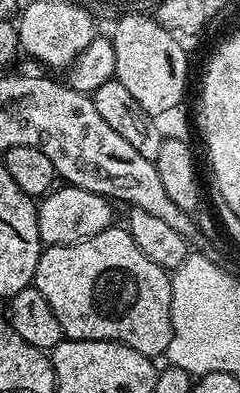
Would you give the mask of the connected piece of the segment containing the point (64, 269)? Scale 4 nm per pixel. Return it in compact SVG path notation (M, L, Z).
M114 224L108 230L66 246L45 246L35 268L33 285L51 304L51 312L61 325L61 333L74 342L99 340L100 342L122 342L135 348L143 356L157 360L171 344L171 278L159 264L147 260L139 252L139 244L131 240L128 229Z

